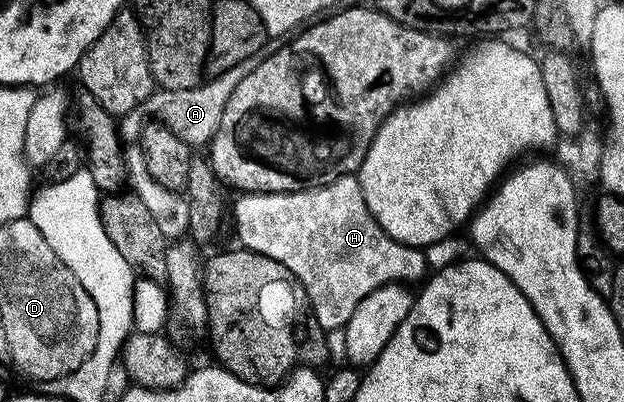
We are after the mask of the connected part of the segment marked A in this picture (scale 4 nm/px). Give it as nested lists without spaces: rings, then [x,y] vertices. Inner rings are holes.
[[[307,18],[302,20],[300,24],[294,24],[294,28],[290,28],[289,31],[283,34],[270,36],[267,44],[263,45],[258,52],[254,52],[254,56],[247,57],[241,63],[234,64],[233,68],[228,68],[226,72],[215,75],[194,88],[178,88],[177,90],[153,89],[151,96],[144,101],[142,109],[132,110],[119,119],[118,129],[121,139],[125,143],[135,143],[139,139],[146,125],[146,117],[144,118],[143,114],[146,112],[149,114],[147,116],[149,119],[164,123],[188,146],[193,148],[201,146],[202,148],[209,145],[212,138],[217,134],[219,124],[222,122],[222,113],[225,112],[226,103],[230,100],[230,95],[237,88],[238,84],[246,76],[250,76],[255,68],[258,68],[258,65],[266,60],[267,56],[275,54],[279,49],[284,48],[286,44],[290,44],[291,40],[296,40],[303,31],[308,31],[312,24],[313,19]]]

